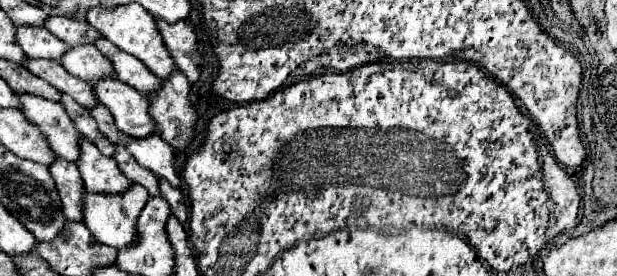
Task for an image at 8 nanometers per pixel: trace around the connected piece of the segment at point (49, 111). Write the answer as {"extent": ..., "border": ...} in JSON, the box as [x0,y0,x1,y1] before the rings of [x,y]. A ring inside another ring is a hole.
{"extent":[17,94,81,160],"border":[[[17,94],[23,116],[41,130],[47,144],[57,156],[77,160],[77,136],[81,136],[59,102],[49,102],[33,94]]]}

